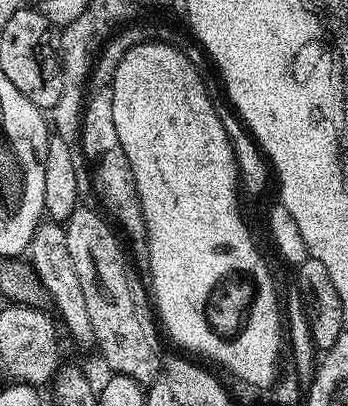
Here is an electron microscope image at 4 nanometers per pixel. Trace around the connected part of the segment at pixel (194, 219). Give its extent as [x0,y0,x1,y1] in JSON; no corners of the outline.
[112,40,284,388]

